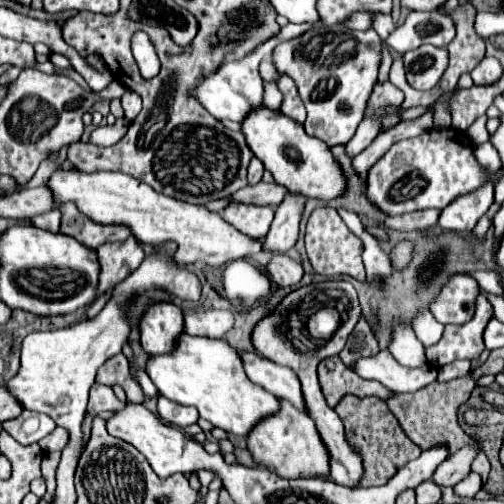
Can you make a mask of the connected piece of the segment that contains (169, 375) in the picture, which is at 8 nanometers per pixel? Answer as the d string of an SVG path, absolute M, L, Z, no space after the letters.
M181 335L179 349L173 355L157 355L147 361L147 375L161 395L179 405L195 407L203 419L239 437L247 437L259 421L277 415L281 409L275 395L247 377L241 355L225 339Z

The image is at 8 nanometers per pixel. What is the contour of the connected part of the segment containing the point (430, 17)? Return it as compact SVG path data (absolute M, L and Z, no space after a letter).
M411 11L403 25L399 25L389 37L387 43L399 53L407 53L425 43L435 47L447 47L453 41L455 25L451 17L433 11Z

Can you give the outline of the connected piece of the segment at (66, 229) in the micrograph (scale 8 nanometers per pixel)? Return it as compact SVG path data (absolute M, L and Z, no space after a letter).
M65 203L59 207L63 213L61 221L61 233L75 237L79 243L85 247L97 249L103 243L113 243L113 241L125 241L129 237L129 227L127 225L101 225L87 215L83 215L75 203Z

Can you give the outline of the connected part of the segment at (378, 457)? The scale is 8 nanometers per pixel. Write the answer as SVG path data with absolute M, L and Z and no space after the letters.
M345 395L337 407L335 413L341 417L345 425L345 433L349 437L349 443L361 451L365 461L365 479L361 479L359 487L373 487L373 485L385 485L403 465L417 459L421 455L421 447L409 441L397 419L389 409L369 409L377 397L355 397Z

